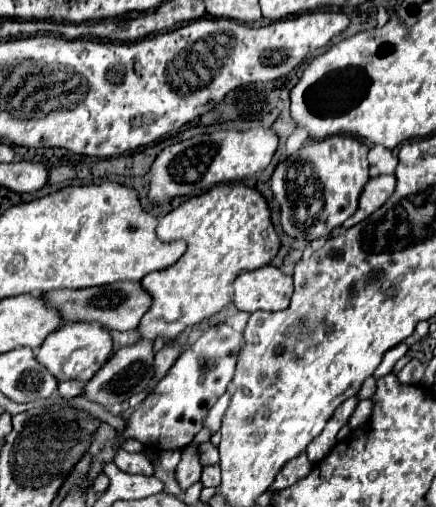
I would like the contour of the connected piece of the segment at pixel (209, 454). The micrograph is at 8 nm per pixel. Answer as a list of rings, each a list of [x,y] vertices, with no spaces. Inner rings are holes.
[[[206,442],[206,444],[200,444],[200,458],[202,458],[202,464],[204,466],[210,466],[210,464],[216,464],[220,460],[220,454],[218,454],[218,448],[212,444],[212,442]]]

